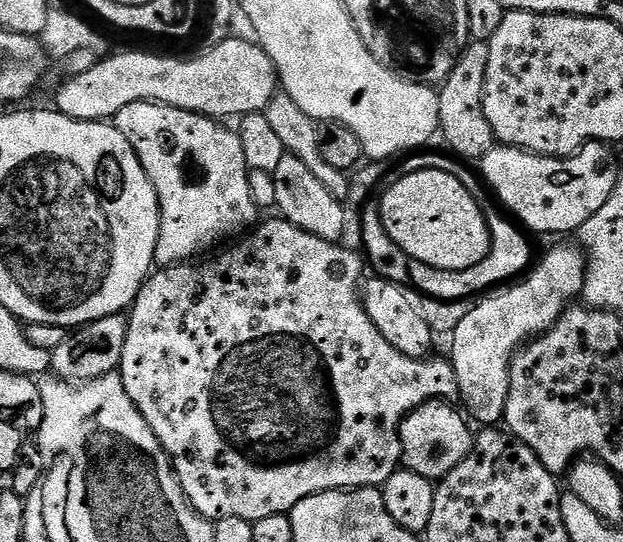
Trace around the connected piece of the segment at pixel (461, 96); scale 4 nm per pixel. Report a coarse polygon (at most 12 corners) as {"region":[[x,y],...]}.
{"region":[[468,43],[438,89],[439,132],[478,161],[483,113],[486,43]]}

